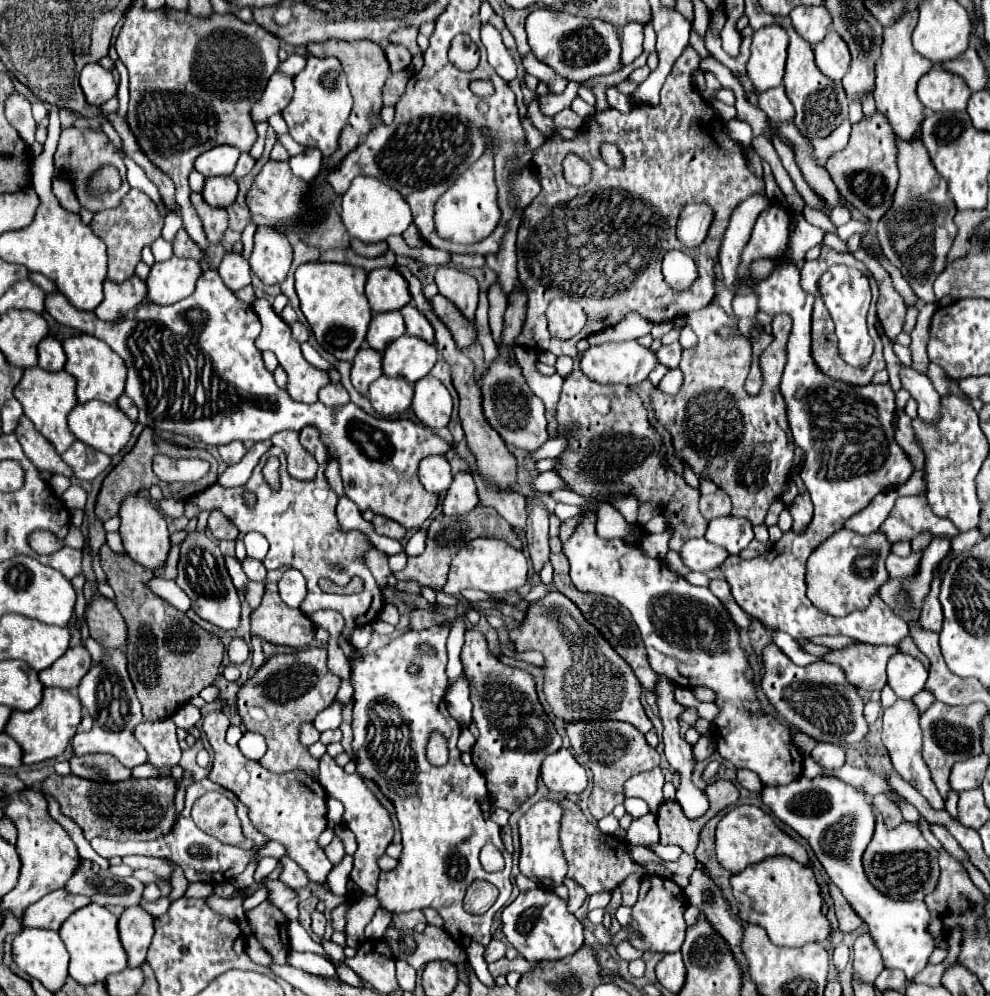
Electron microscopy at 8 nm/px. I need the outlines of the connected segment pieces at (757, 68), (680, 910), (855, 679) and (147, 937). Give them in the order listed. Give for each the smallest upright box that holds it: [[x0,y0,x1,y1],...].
[[747,23,789,91],[629,877,687,953],[823,643,897,691],[119,907,153,967]]

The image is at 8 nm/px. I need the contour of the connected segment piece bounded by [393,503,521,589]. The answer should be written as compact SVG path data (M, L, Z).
M479 503L473 511L465 513L465 515L439 515L431 521L429 529L427 529L427 545L425 551L419 557L409 557L405 569L393 573L397 579L417 579L421 585L431 587L431 589L443 589L445 585L445 575L449 571L449 563L453 559L453 555L457 555L457 551L471 539L475 537L497 537L507 541L511 547L521 549L521 541L517 539L517 533L509 527L509 523L505 523L505 519L501 515L497 515L497 511L493 507L485 507L483 503Z

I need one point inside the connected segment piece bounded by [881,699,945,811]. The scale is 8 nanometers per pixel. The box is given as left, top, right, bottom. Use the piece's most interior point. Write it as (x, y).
(901, 733)

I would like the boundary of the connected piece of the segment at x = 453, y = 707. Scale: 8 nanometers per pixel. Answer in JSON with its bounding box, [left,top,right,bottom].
[445,673,473,727]

